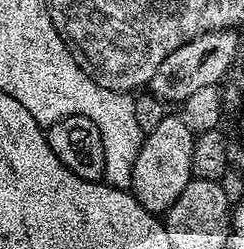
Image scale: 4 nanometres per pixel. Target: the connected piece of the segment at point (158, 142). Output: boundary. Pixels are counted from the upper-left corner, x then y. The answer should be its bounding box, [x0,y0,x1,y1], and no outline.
[130,115,196,215]

